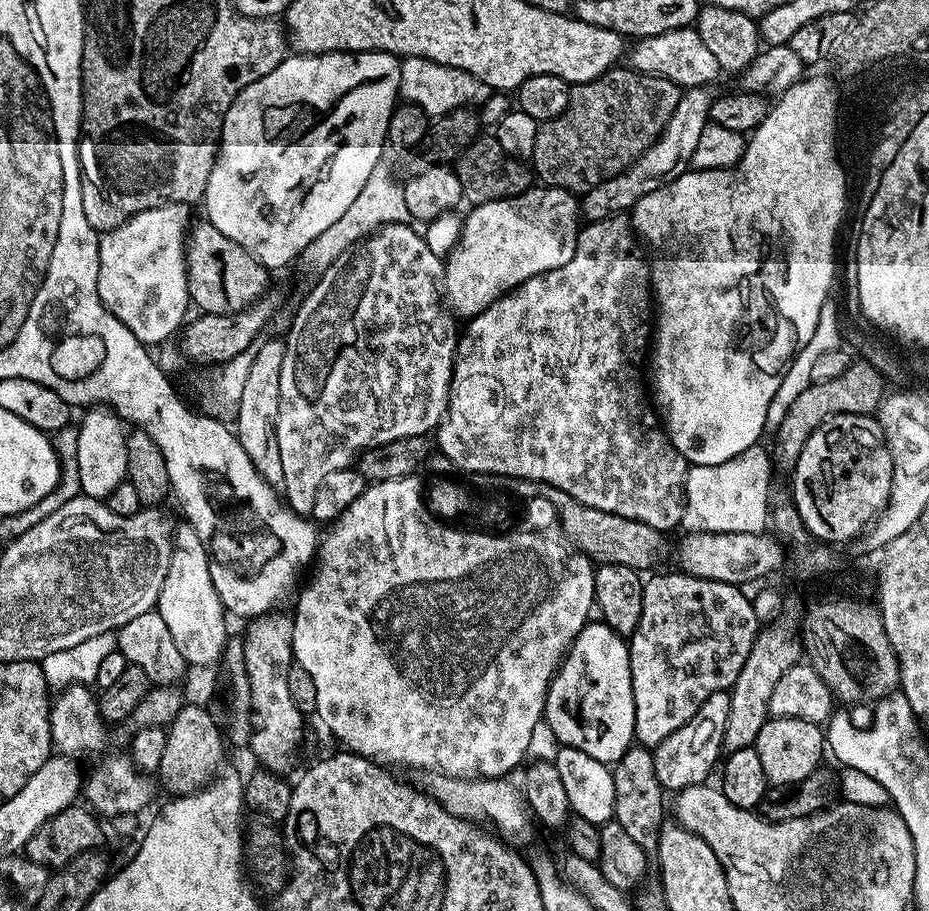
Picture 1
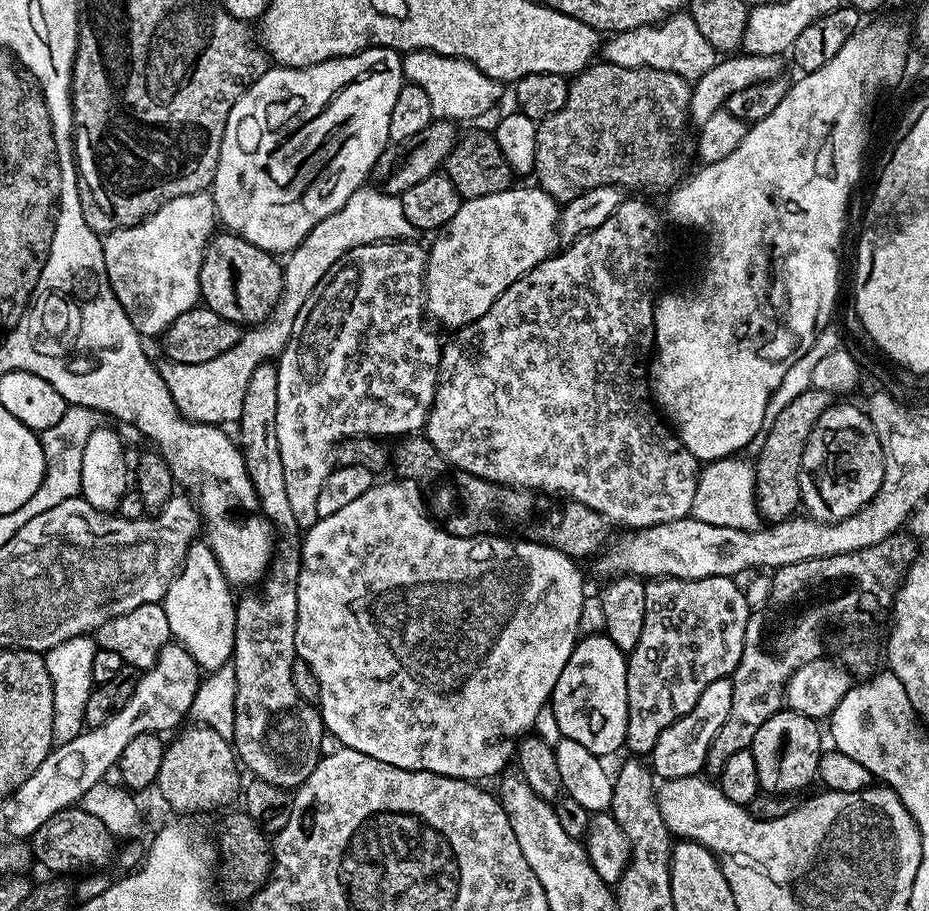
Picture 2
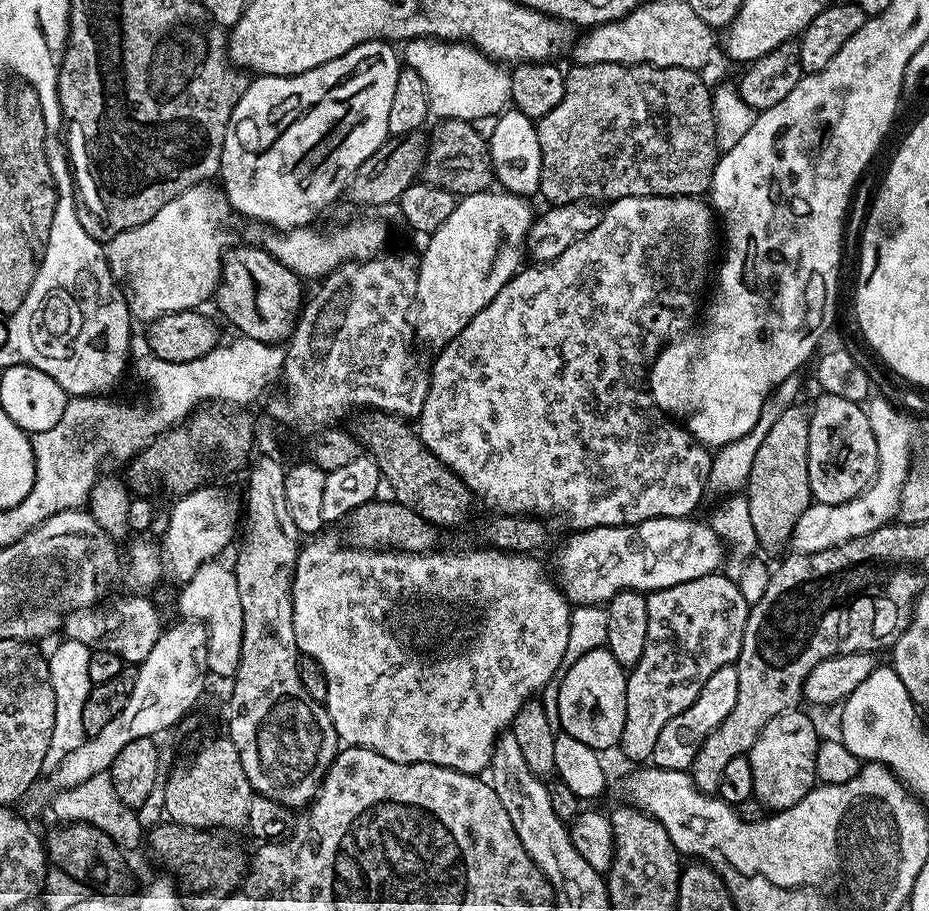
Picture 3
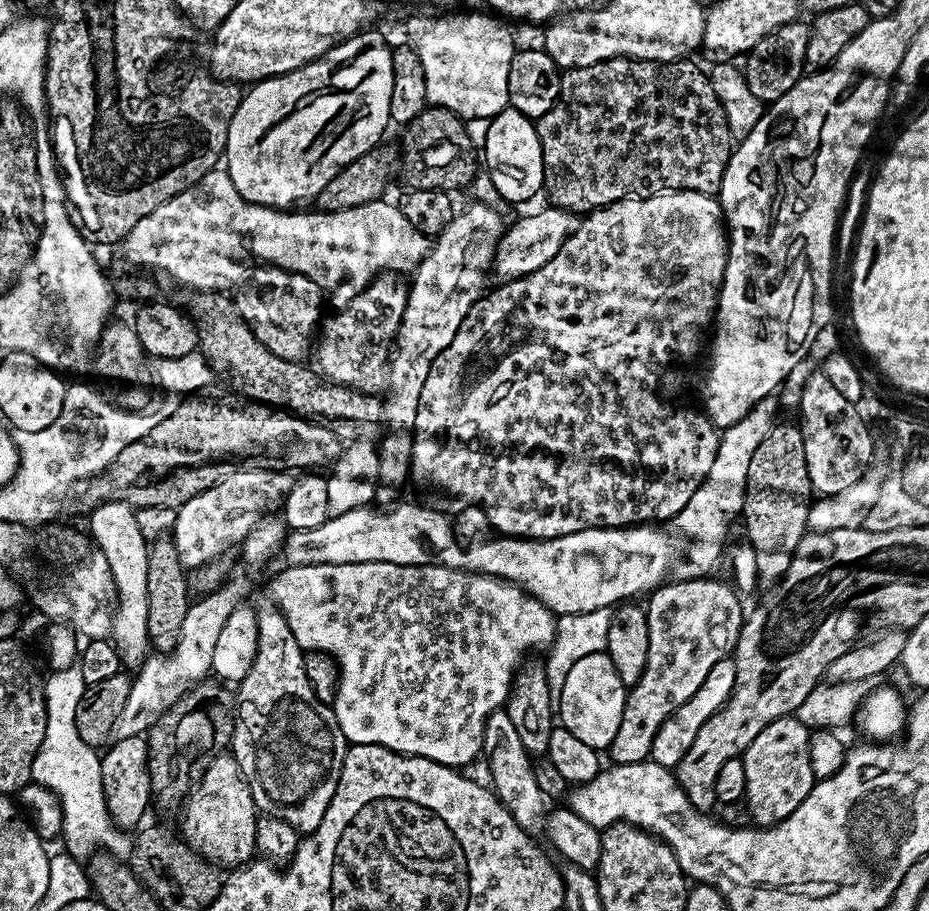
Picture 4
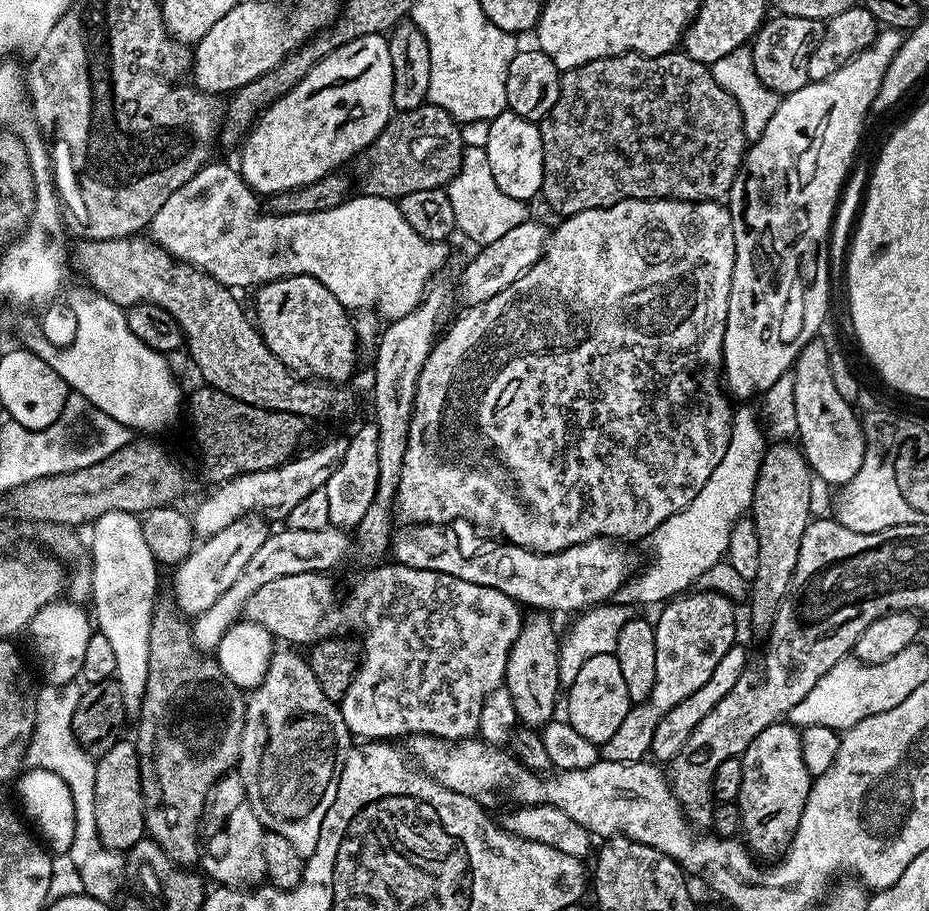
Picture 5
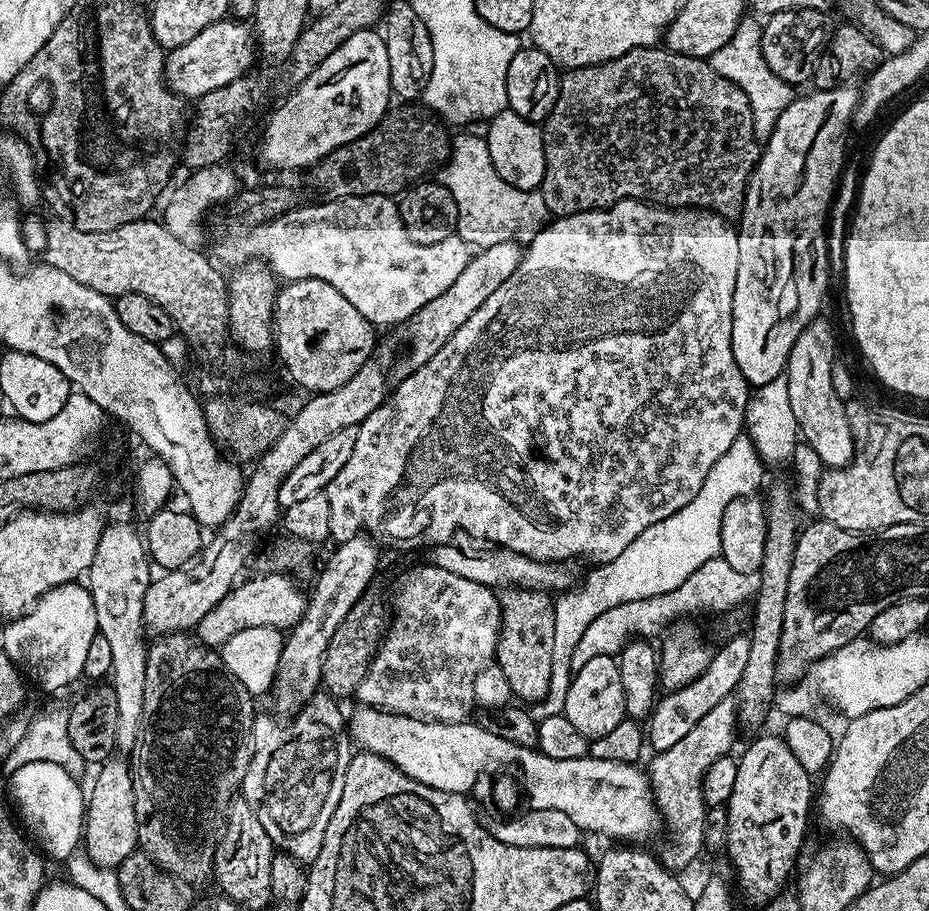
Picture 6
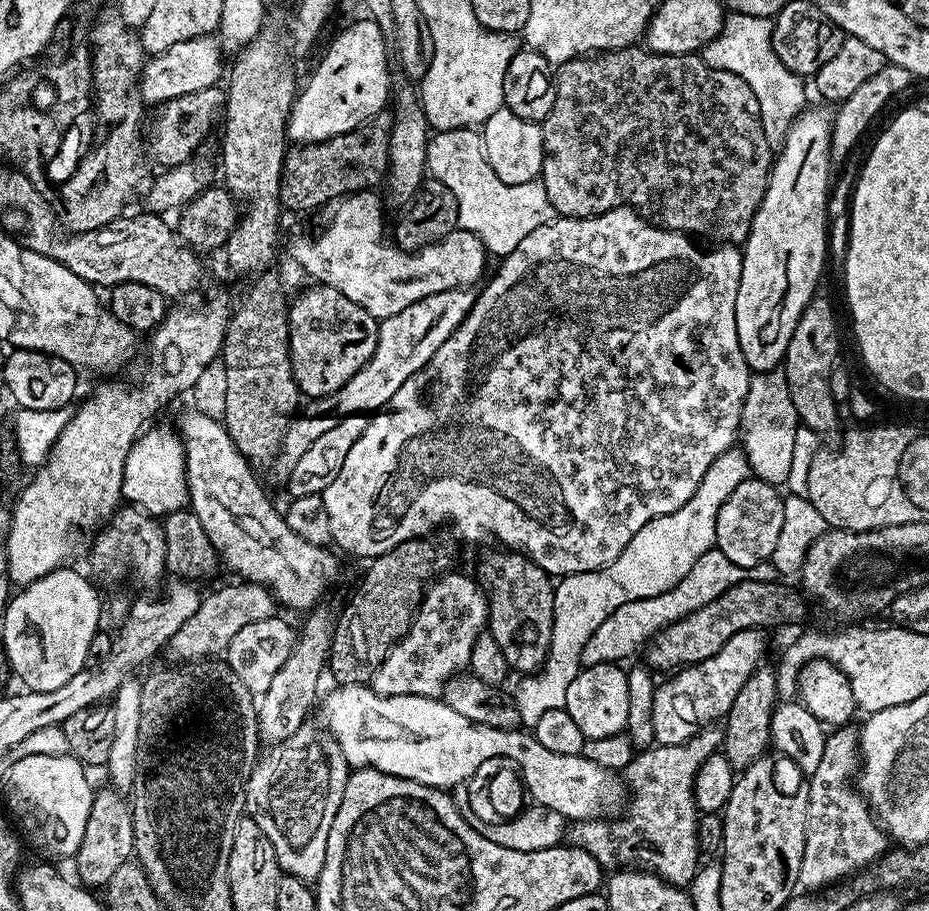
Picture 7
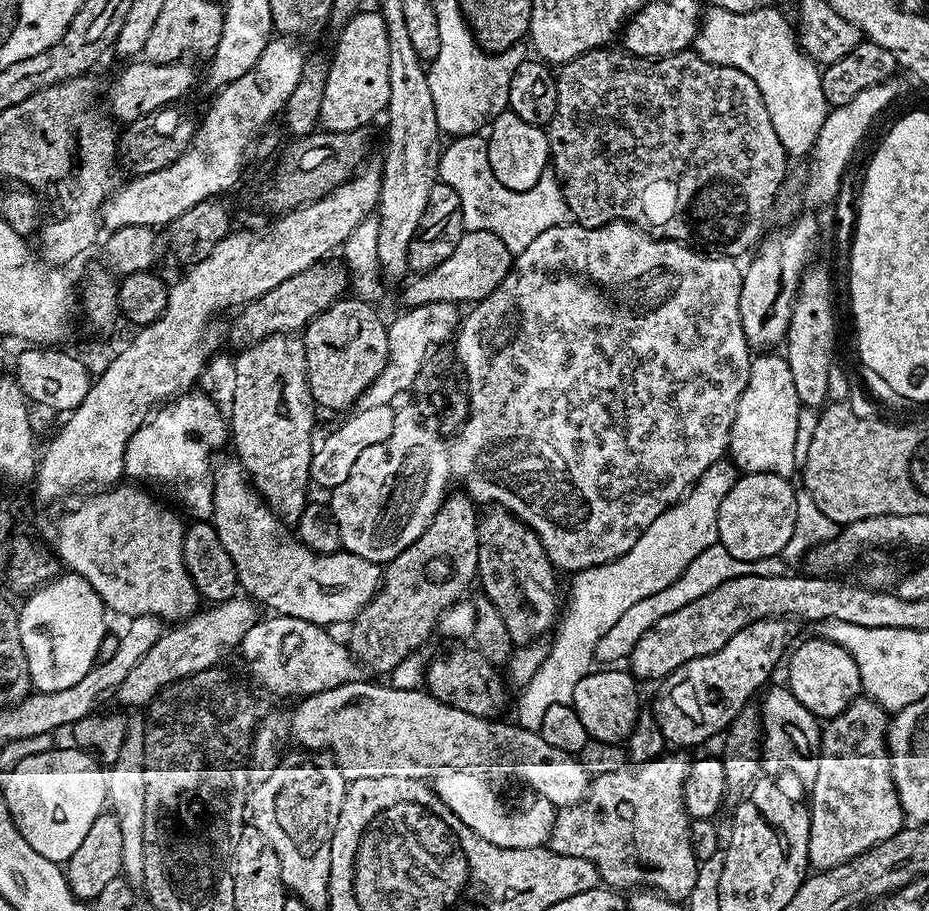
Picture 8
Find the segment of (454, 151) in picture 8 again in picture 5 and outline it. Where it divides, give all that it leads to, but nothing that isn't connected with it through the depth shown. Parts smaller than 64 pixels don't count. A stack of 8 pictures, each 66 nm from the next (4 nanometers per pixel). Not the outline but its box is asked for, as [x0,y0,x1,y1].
[446,146,530,246]

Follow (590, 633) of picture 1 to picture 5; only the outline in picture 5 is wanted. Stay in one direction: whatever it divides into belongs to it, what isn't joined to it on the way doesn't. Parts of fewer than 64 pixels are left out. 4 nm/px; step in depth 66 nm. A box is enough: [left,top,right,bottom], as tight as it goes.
[567,654,633,745]

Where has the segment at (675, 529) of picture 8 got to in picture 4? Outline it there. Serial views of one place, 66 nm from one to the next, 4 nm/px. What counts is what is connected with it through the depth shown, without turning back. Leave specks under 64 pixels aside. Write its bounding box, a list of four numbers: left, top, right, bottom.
[674,395,778,578]

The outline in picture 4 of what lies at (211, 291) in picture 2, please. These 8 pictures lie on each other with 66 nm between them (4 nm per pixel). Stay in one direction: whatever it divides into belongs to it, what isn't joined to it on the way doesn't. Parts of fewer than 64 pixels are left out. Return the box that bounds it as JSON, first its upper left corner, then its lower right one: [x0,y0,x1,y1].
[234,266,325,361]

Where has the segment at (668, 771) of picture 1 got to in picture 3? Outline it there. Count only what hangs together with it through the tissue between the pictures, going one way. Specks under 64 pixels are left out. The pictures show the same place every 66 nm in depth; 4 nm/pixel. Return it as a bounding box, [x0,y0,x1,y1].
[651,664,738,772]

